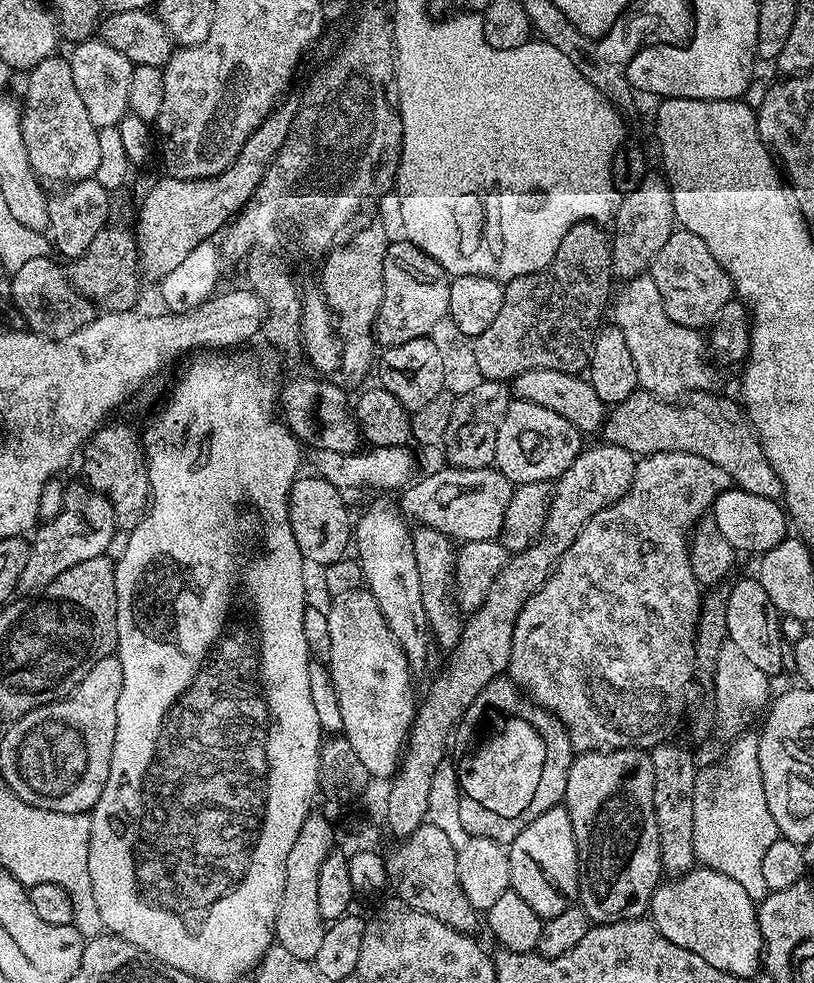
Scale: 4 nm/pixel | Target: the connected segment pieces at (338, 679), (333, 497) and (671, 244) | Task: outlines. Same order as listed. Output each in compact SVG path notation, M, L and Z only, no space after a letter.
M358 587L341 596L331 597L330 603L332 605L326 608L330 626L330 654L326 663L329 674L334 678L334 690L338 690L338 702L342 706L342 735L350 742L350 746L354 746L354 754L358 754L362 766L366 766L369 777L391 777L402 760L418 707L417 699L412 698L414 673L390 626L386 626L386 618L382 618L382 610L371 592Z
M317 474L301 475L292 484L288 495L288 521L298 542L298 550L309 565L333 564L349 551L354 536L354 520L348 517L348 508L344 505L345 493L331 485Z
M674 230L670 238L666 238L666 246L662 246L652 259L650 274L654 278L654 286L658 286L658 294L662 294L666 314L670 314L678 326L707 329L722 306L726 306L726 302L734 296L732 279L722 266L718 266L714 254L710 254L702 238L683 230Z

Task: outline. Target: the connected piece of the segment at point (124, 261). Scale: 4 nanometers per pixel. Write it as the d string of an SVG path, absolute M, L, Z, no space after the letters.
M105 226L98 234L98 238L94 238L94 242L90 242L88 249L69 263L72 265L67 265L68 280L73 289L85 300L91 300L93 305L113 312L131 312L137 307L136 299L140 296L140 276L142 280L140 252L136 248L135 235L129 229L128 233L124 228L112 227Z

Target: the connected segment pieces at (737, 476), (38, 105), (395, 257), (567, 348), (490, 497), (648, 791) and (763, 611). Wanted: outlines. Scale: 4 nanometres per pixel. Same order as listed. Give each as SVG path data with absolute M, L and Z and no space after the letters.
M637 390L607 413L602 427L603 439L630 450L637 457L655 452L698 454L698 458L722 466L722 470L730 474L735 487L779 501L784 487L774 466L770 466L760 438L748 423L743 407L735 399L720 401L718 397L708 395L712 394L696 394L687 402L669 402Z
M57 54L46 58L27 73L28 89L22 95L22 138L25 139L30 166L38 177L45 181L90 180L98 169L98 129L90 122L90 113L82 103L78 86L74 86L71 63L62 56Z
M403 238L393 239L382 262L382 304L378 306L374 335L381 349L402 346L414 338L429 337L438 320L447 317L450 306L450 280L418 246Z
M583 220L574 226L570 226L570 230L566 230L566 234L562 238L562 242L558 246L558 250L554 254L554 258L544 267L541 272L534 274L526 274L519 276L504 284L504 301L502 302L502 310L498 310L498 314L494 318L494 322L490 322L490 326L486 326L486 330L482 330L480 336L474 340L475 361L481 371L484 380L497 380L508 382L524 371L528 370L560 370L580 374L587 369L588 357L592 355L592 341L596 339L598 329L601 327L600 315L605 315L606 309L610 304L610 297L614 292L614 277L612 274L612 242L607 231L604 232L599 223Z
M445 466L439 472L429 472L421 477L420 481L405 487L404 497L398 500L401 513L409 521L417 520L417 525L438 530L453 542L469 544L499 537L514 485L495 467L460 469Z
M642 748L579 753L568 771L562 804L570 814L570 826L574 826L574 842L578 850L579 907L583 908L593 925L641 919L651 909L654 890L662 882L651 755Z
M759 579L740 580L729 590L728 605L724 608L724 624L728 627L727 639L732 640L734 646L738 646L742 654L746 654L746 659L770 678L776 678L776 675L786 668L786 644L784 648L783 642L780 641L780 620L782 621L781 613L776 611L774 602L770 602L770 594L762 590Z

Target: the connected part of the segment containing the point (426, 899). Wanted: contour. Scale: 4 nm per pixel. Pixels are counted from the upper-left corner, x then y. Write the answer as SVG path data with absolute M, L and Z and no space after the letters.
M431 822L421 824L420 828L414 830L409 836L403 837L399 841L400 844L392 853L387 853L386 863L388 866L388 879L391 887L396 887L399 903L408 904L414 910L422 910L422 914L430 914L430 918L438 918L438 922L446 922L446 926L450 926L459 932L469 934L475 933L476 927L481 927L482 920L478 917L478 909L470 906L470 900L466 898L466 894L462 894L460 883L458 882L458 874L456 873L456 853L458 849L452 845L450 838L446 838L446 834L442 834L442 830L438 830L438 826L434 826Z

